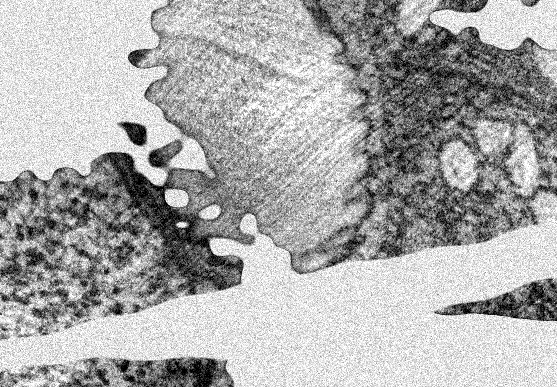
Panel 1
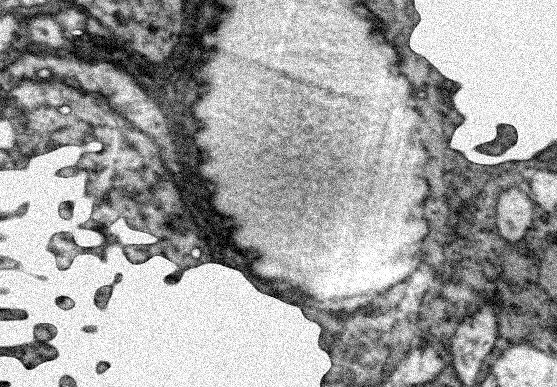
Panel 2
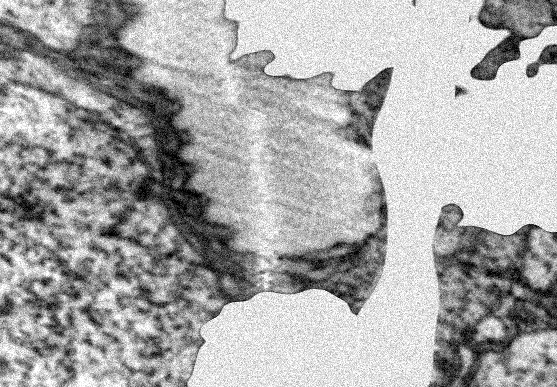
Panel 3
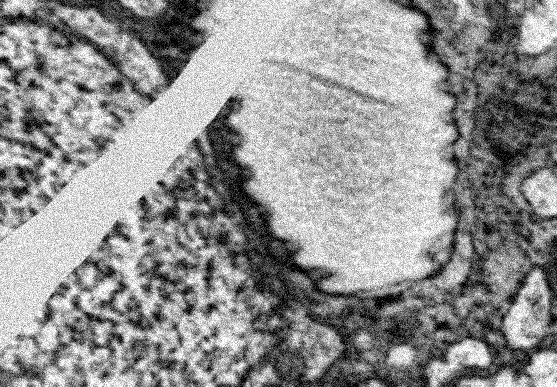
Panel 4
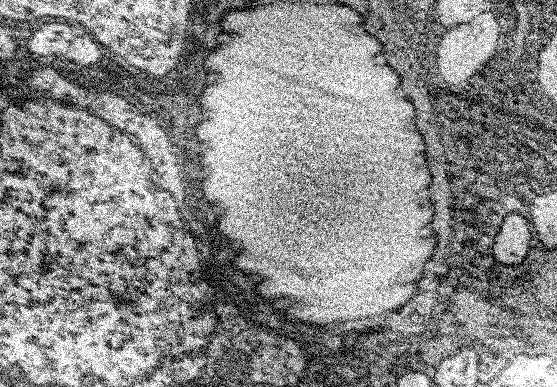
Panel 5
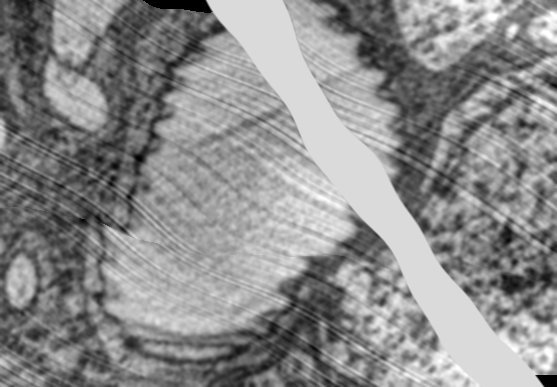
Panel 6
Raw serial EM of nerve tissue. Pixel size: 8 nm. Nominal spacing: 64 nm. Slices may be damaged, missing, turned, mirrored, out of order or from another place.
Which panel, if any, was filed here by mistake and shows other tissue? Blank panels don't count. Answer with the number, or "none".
none

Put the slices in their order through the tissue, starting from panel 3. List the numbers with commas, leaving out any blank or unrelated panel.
3, 4, 1, 2, 6, 5

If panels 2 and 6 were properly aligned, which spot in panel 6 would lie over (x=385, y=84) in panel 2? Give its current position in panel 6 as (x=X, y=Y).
(x=173, y=129)

